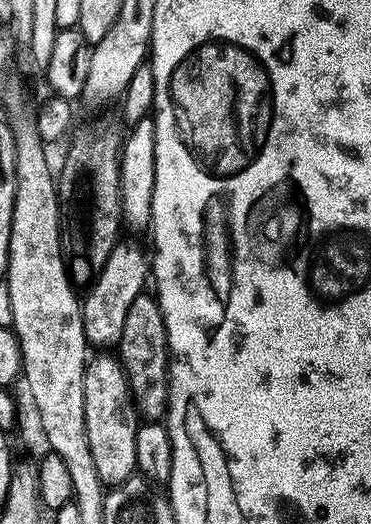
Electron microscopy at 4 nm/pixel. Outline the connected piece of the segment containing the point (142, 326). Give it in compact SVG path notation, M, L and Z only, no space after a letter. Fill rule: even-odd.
M142 295L131 303L127 319L123 323L123 335L115 346L121 370L129 384L129 396L138 418L145 423L157 423L164 418L169 408L169 349L165 343L165 324L157 298Z

